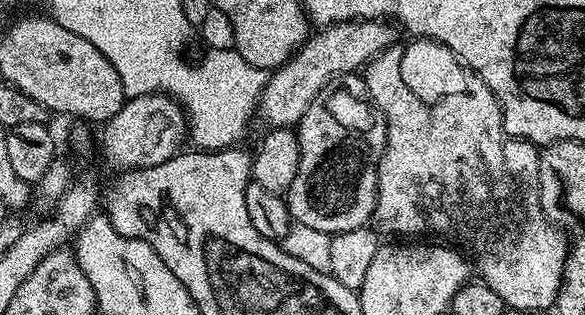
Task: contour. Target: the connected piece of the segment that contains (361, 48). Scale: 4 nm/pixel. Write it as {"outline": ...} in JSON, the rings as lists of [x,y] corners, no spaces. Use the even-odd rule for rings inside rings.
{"outline":[[[355,20],[336,22],[333,26],[323,26],[311,33],[297,51],[290,56],[290,61],[278,67],[266,79],[266,87],[259,98],[256,110],[270,128],[294,128],[308,112],[308,104],[320,96],[324,88],[333,86],[344,74],[353,74],[365,67],[371,58],[382,53],[393,41],[388,27],[378,20]]]}

